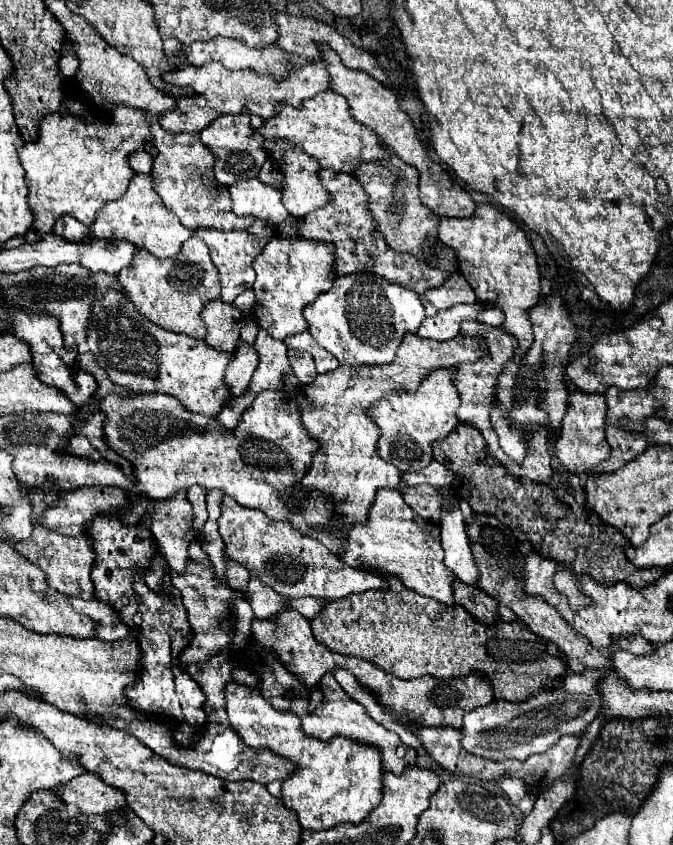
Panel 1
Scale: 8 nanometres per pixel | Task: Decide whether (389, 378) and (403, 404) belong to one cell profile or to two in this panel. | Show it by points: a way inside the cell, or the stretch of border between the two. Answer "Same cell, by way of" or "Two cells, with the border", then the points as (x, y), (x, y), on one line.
Two cells, with the border (379, 401), (395, 397), (397, 394), (401, 394), (401, 392), (413, 395), (418, 390)

